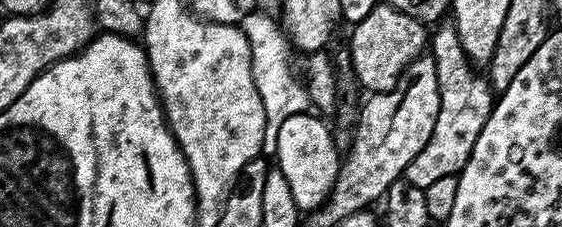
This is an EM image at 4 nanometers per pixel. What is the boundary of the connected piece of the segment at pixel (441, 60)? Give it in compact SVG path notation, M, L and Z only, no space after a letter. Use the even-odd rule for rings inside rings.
M436 26L429 39L429 54L435 61L439 86L439 108L437 121L433 125L433 137L429 137L425 149L409 161L405 172L405 178L421 188L433 185L433 181L441 177L458 175L462 171L473 153L473 145L477 145L481 129L485 129L485 121L489 121L493 106L491 84L480 72L479 75L475 72L478 70L461 49L454 26L443 26Z

